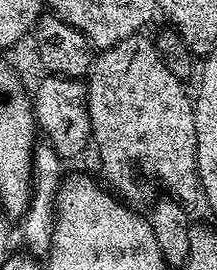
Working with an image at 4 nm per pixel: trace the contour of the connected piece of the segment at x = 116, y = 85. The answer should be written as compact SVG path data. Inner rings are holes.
M142 32L128 36L95 57L86 82L90 139L84 151L85 169L127 204L149 203L150 193L154 190L154 178L166 189L167 195L183 204L191 204L200 198L194 104L191 95L186 95L182 87L185 86L183 79L168 72L160 60L160 52L146 36Z

